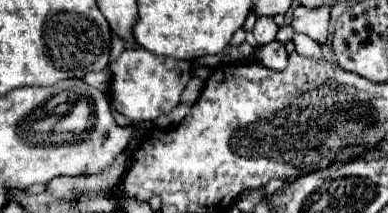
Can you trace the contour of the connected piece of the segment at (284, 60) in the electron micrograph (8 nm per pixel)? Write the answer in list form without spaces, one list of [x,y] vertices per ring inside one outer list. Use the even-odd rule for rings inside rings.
[[[272,41],[272,43],[262,45],[262,47],[256,49],[256,61],[262,63],[264,67],[268,67],[268,69],[282,71],[288,65],[288,53],[286,53],[282,43]]]

